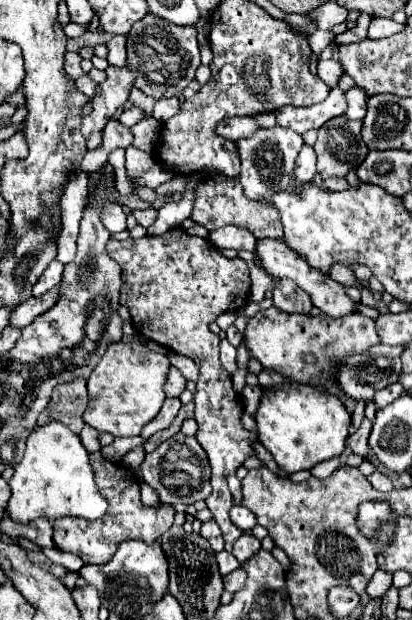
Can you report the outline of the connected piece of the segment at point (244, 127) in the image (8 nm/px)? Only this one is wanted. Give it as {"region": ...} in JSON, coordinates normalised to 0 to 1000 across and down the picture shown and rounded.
{"region":[[[553,190],[524,203],[524,213],[553,226],[583,226],[626,213],[626,197],[617,190]]]}

